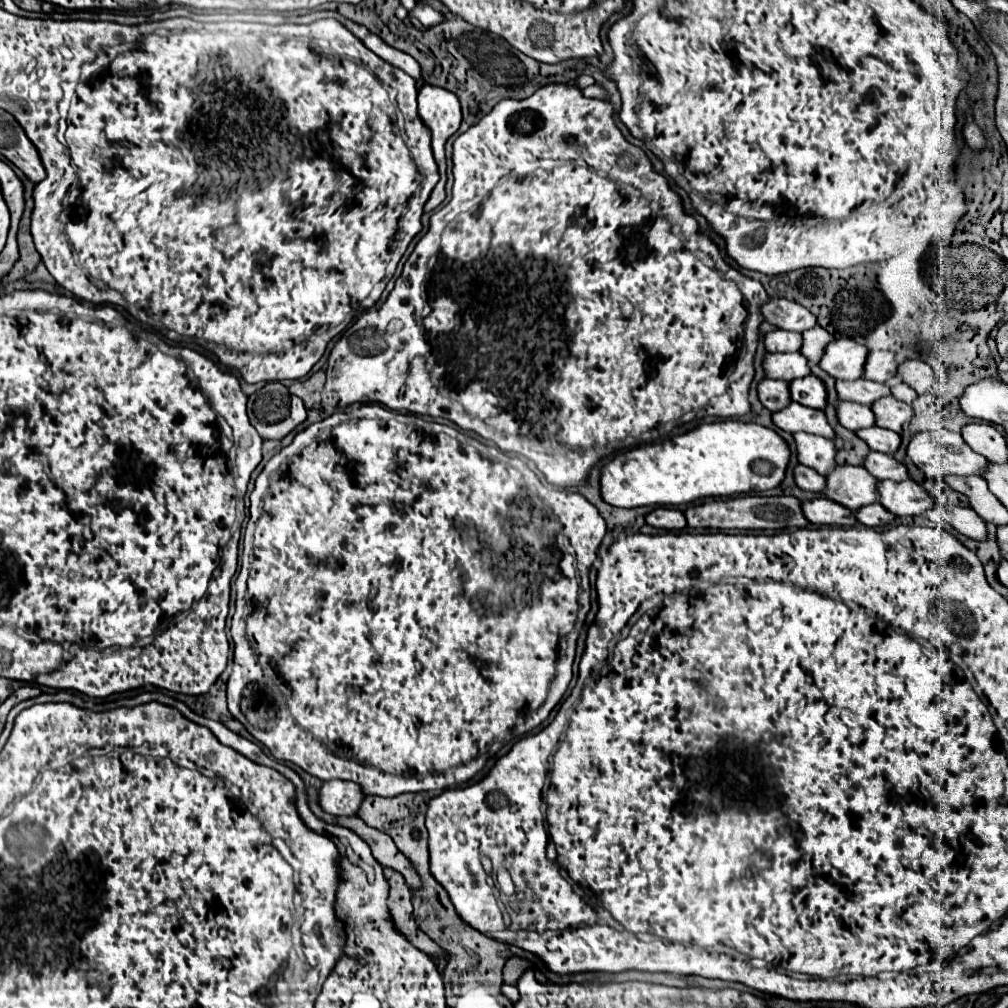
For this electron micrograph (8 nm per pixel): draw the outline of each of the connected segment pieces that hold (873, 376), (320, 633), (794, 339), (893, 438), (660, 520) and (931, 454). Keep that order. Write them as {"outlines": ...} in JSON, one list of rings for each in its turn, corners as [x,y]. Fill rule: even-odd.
{"outlines":[[[[878,351],[878,353],[870,353],[866,367],[864,367],[864,379],[870,381],[888,381],[898,377],[898,361],[896,355],[892,351]]],[[[362,405],[358,411],[334,413],[300,431],[288,447],[278,451],[266,463],[264,471],[257,477],[250,495],[250,517],[243,537],[242,568],[235,581],[236,612],[230,631],[234,639],[234,665],[228,679],[230,713],[254,739],[266,745],[276,759],[292,761],[322,781],[344,779],[360,783],[364,793],[382,797],[458,787],[484,767],[480,759],[490,755],[496,745],[502,747],[506,741],[522,737],[550,715],[573,676],[576,642],[571,637],[574,631],[579,633],[585,626],[591,608],[589,571],[606,535],[606,523],[598,509],[580,493],[548,483],[544,473],[530,459],[518,453],[506,453],[488,439],[482,445],[446,425],[420,423],[418,429],[416,423],[400,423],[390,415],[396,413],[380,405]],[[378,417],[390,419],[382,421]],[[540,489],[556,489],[556,493],[552,491],[552,497],[542,497]],[[530,527],[536,527],[540,533],[530,535]],[[534,561],[542,561],[542,565],[538,567]]],[[[776,329],[766,335],[764,343],[770,353],[794,353],[794,351],[800,351],[802,347],[802,335],[794,331]]],[[[868,427],[864,431],[856,431],[856,435],[862,437],[872,451],[880,451],[880,453],[888,453],[888,455],[894,455],[902,443],[898,433],[886,431],[882,427]]],[[[658,507],[652,513],[648,513],[646,515],[646,523],[650,523],[652,527],[668,529],[668,531],[684,529],[688,525],[682,511],[678,511],[678,509],[664,509],[664,507]]],[[[948,429],[914,435],[914,439],[908,445],[908,457],[920,471],[924,471],[928,477],[934,477],[934,479],[940,479],[946,475],[982,475],[982,471],[986,471],[988,467],[986,457],[972,451],[970,445],[964,443],[960,433],[954,433]]]]}

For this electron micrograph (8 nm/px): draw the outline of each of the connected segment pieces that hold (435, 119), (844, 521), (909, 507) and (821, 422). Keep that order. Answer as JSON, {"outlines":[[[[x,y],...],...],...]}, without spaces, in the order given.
{"outlines":[[[[422,85],[418,93],[418,113],[420,113],[420,119],[432,131],[432,151],[440,171],[440,181],[434,187],[428,203],[424,205],[424,211],[434,211],[444,201],[444,185],[446,185],[444,143],[460,127],[460,121],[462,121],[460,99],[452,91],[446,91],[444,87]]],[[[826,497],[804,501],[802,509],[806,519],[814,525],[830,525],[830,527],[858,525],[858,519],[854,519],[854,513],[848,507],[842,507],[840,503],[834,503],[832,499],[826,499]]],[[[880,481],[878,497],[880,503],[898,517],[908,515],[924,515],[932,509],[932,493],[920,493],[920,485],[916,481]]],[[[790,403],[786,409],[772,413],[772,421],[776,427],[780,427],[782,431],[788,431],[788,433],[804,431],[804,433],[822,435],[826,439],[836,437],[824,411],[802,407],[800,403]]]]}

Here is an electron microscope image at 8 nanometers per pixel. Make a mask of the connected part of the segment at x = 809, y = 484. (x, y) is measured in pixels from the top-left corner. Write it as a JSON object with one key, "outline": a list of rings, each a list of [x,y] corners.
{"outline":[[[796,465],[794,481],[804,491],[812,491],[812,493],[822,493],[824,491],[824,477],[818,475],[814,469],[810,469],[806,465]]]}

